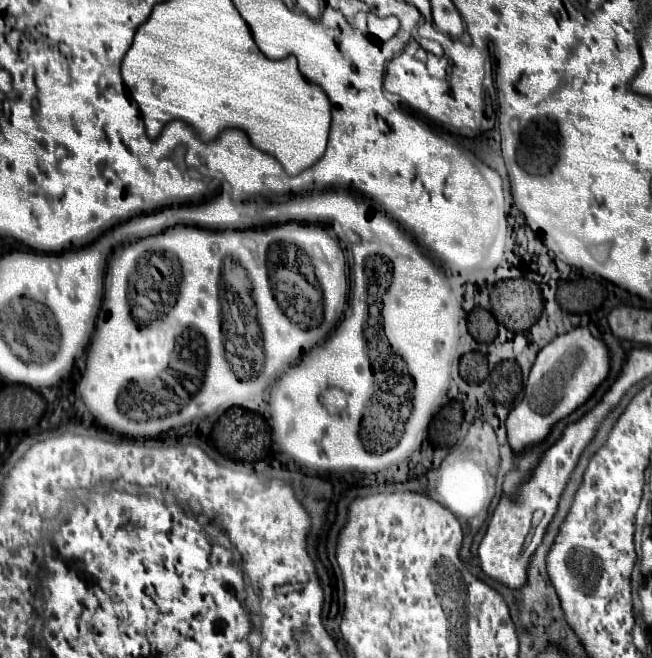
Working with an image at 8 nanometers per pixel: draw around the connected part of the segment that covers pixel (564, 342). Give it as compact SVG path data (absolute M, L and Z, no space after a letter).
M578 327L550 341L536 357L536 363L526 383L524 399L520 401L518 407L510 411L506 419L510 447L514 451L524 451L528 445L544 441L550 427L556 421L568 417L582 403L588 401L594 389L606 379L608 369L610 369L608 349L600 339L592 337L588 329Z

